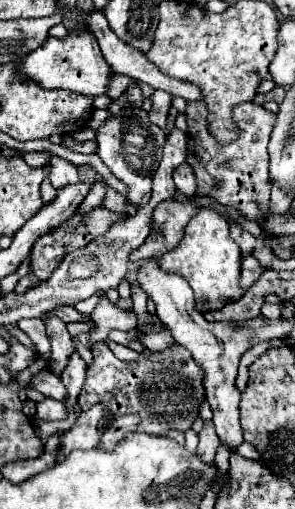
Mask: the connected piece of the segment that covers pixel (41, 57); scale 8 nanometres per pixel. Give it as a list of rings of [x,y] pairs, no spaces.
[[[82,28],[78,32],[70,32],[68,38],[64,38],[64,40],[50,36],[46,40],[46,44],[42,44],[42,48],[28,54],[16,66],[16,74],[26,82],[38,84],[40,88],[54,88],[54,90],[62,88],[62,90],[78,92],[84,96],[100,96],[108,88],[110,66],[102,58],[102,52],[100,52],[94,36],[90,36],[90,32],[86,32]]]

